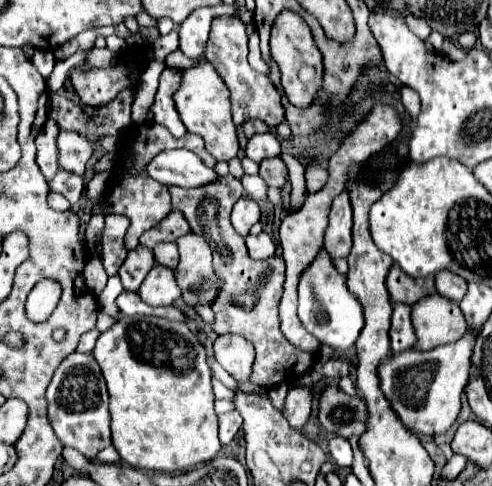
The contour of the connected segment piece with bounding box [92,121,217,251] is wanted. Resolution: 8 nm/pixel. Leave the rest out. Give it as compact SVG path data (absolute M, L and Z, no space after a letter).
M142 123L142 125L134 125L130 131L126 131L124 135L124 141L122 141L122 147L120 147L120 165L124 167L118 167L114 169L114 175L112 175L112 181L108 183L106 187L106 197L104 197L104 203L98 203L94 205L92 213L102 213L102 215L110 215L110 213L118 213L118 215L124 215L130 219L130 227L126 231L126 237L124 237L124 245L128 251L132 251L136 245L138 245L138 239L144 231L152 229L154 225L158 225L168 213L170 213L170 193L168 193L168 187L162 185L162 183L156 183L152 181L150 175L146 175L146 165L158 155L162 153L164 149L174 149L174 147L186 147L190 151L194 151L206 166L214 168L217 161L207 151L204 151L204 143L198 135L192 135L192 133L186 133L182 139L176 139L170 135L170 131L164 127L164 125L158 125L158 123Z

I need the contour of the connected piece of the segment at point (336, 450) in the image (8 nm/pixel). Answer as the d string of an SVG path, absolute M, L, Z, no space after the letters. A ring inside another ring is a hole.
M336 435L336 437L330 439L328 449L330 449L332 457L336 459L336 463L338 463L340 467L350 467L350 463L352 463L352 447L350 447L348 439Z

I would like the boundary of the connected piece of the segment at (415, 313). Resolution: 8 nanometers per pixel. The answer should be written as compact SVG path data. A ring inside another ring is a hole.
M428 295L412 305L412 323L418 335L416 349L428 351L460 339L468 325L456 301Z

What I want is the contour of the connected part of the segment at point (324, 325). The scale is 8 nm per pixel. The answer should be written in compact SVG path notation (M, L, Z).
M324 247L316 253L316 259L300 275L298 317L304 329L312 333L322 345L328 345L332 351L350 349L364 327L362 305L360 301L356 301L356 295L350 293L346 285L346 277L338 273L332 255Z

